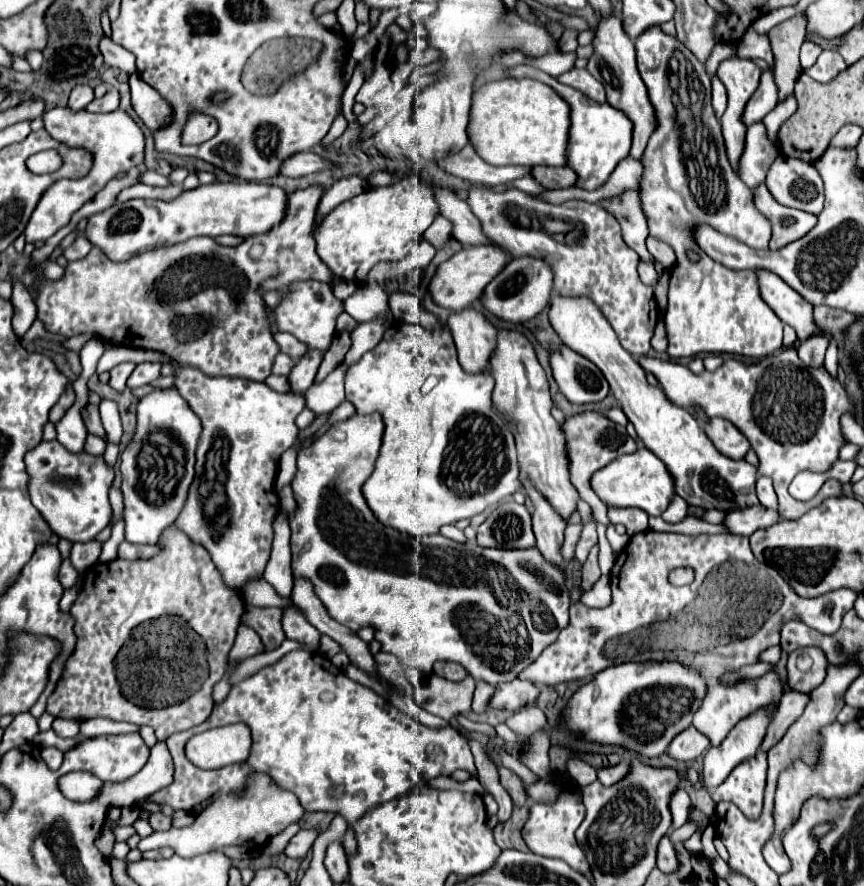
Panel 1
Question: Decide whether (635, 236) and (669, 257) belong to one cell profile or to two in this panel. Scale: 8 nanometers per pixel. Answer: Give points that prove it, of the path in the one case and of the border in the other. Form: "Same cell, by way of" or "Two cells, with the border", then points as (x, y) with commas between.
Two cells, with the border (650, 236), (646, 240), (647, 249), (659, 263), (663, 264), (664, 270)

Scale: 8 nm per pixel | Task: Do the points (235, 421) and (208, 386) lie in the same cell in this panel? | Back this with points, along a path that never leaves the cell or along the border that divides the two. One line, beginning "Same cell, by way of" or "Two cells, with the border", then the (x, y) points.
Same cell, by way of (233, 421)

